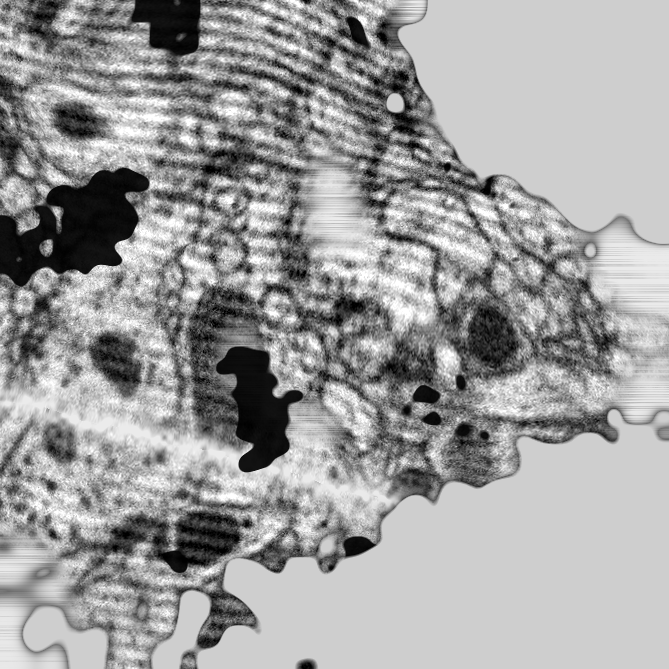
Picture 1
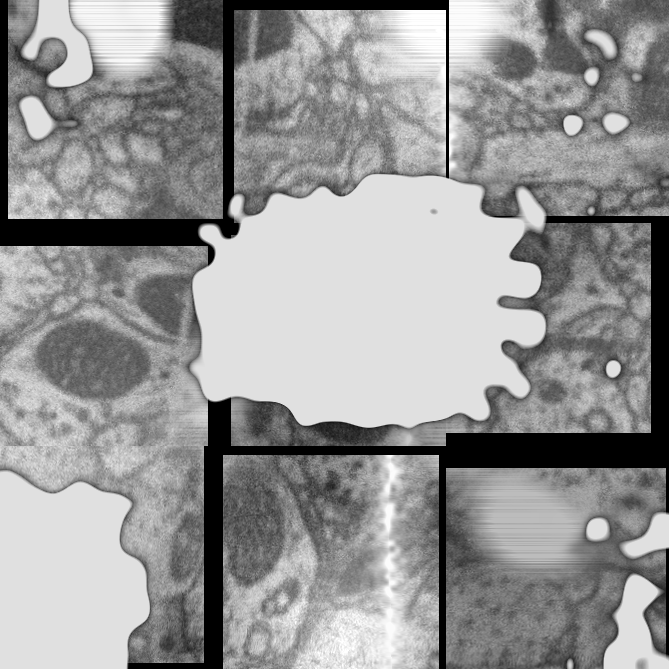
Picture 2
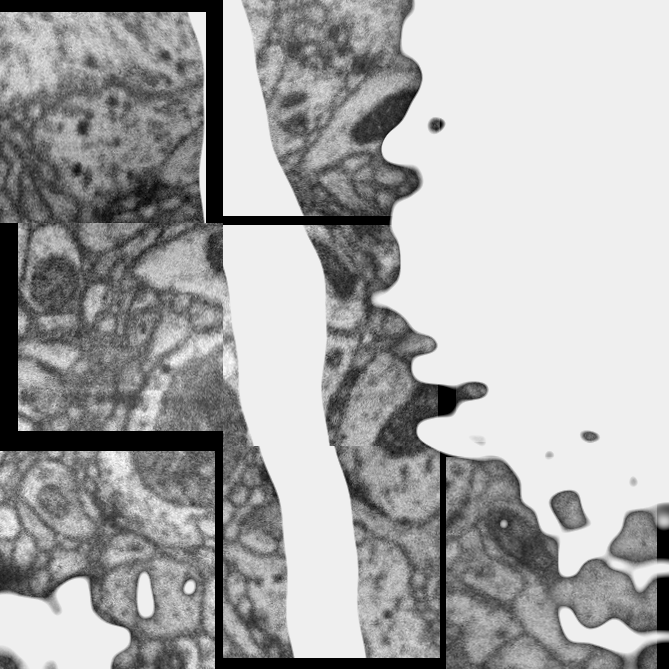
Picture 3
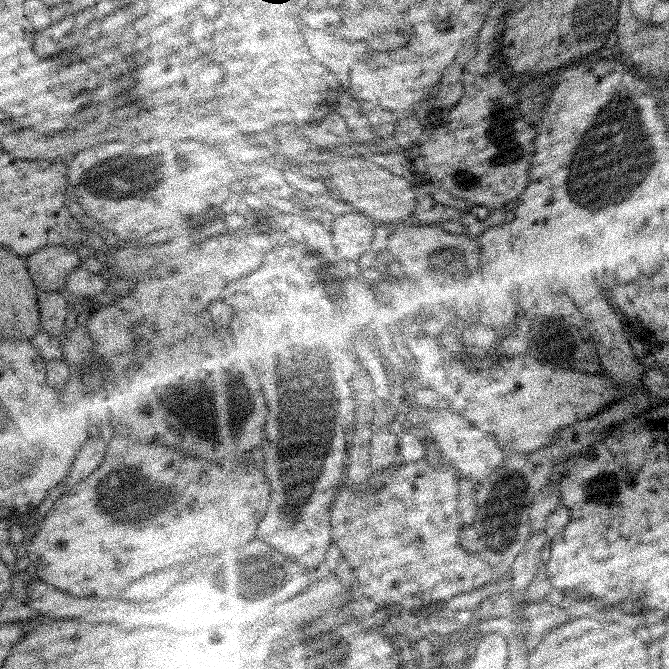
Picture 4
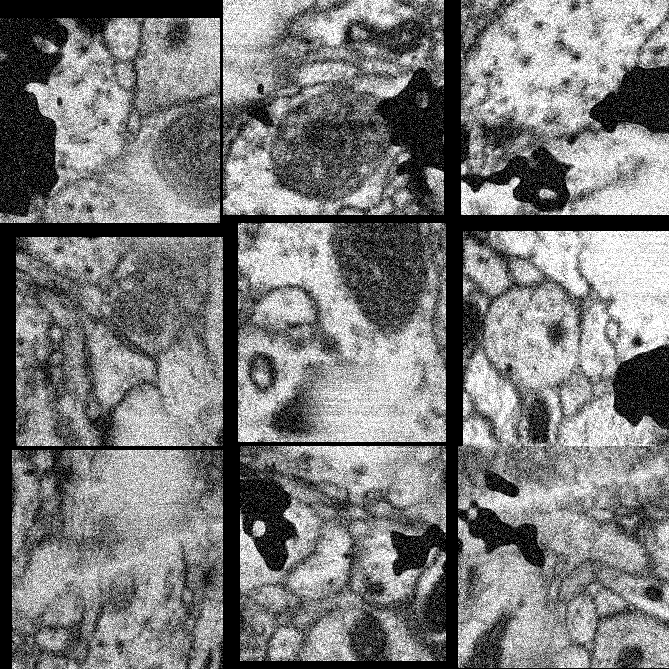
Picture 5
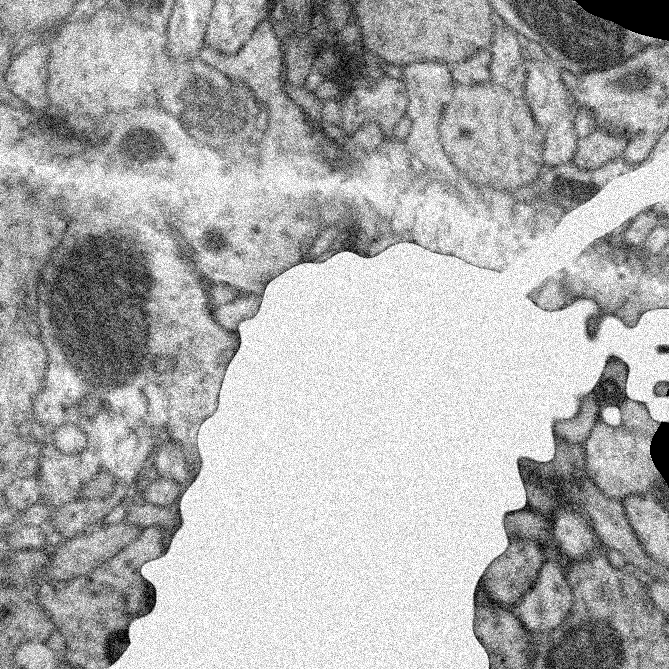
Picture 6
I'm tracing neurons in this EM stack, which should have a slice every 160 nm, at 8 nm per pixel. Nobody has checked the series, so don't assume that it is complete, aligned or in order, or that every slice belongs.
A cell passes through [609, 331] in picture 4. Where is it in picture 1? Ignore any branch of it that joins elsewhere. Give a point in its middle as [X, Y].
[483, 206]

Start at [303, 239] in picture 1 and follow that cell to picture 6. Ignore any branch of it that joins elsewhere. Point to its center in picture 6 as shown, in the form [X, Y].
[170, 461]

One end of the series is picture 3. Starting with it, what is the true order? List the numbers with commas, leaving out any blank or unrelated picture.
3, 5, 6, 1, 4, 2

